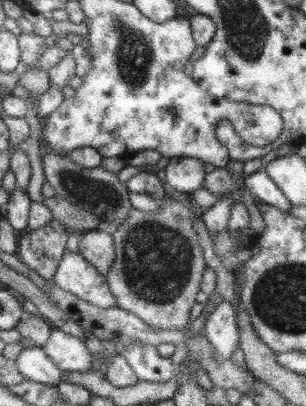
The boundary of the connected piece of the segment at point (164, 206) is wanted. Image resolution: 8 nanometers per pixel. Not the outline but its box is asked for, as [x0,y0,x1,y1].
[103,194,206,330]

